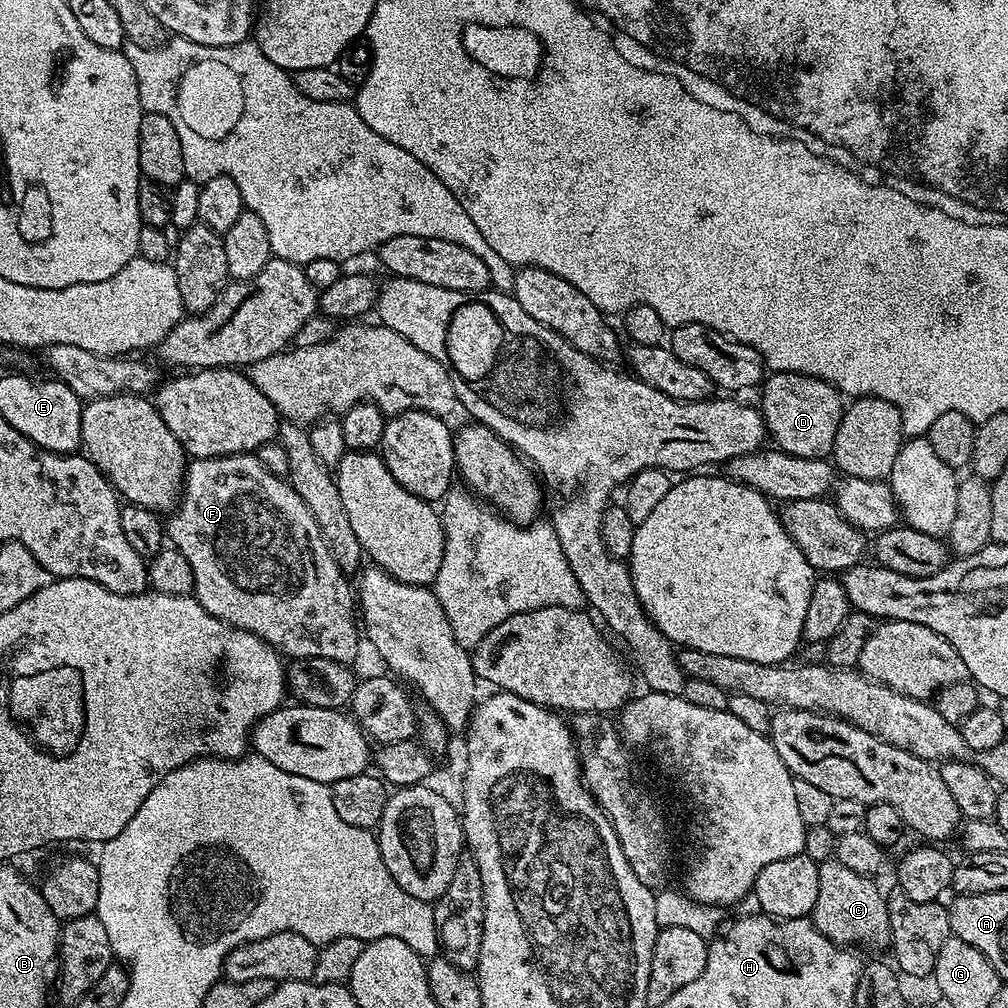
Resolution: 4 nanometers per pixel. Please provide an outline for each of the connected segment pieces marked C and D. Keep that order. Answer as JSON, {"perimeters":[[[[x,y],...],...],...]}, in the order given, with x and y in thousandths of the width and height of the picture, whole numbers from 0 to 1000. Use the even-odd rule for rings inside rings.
{"perimeters":[[[[829,852],[820,853],[812,863],[812,895],[808,895],[805,915],[823,935],[834,938],[853,938],[880,941],[883,937],[881,894],[873,886],[870,874],[864,869],[847,867]]],[[[767,369],[757,378],[757,385],[752,404],[761,432],[770,439],[767,441],[792,454],[816,456],[824,453],[827,431],[831,431],[831,419],[835,419],[839,404],[834,389],[811,373],[791,369]]]]}

